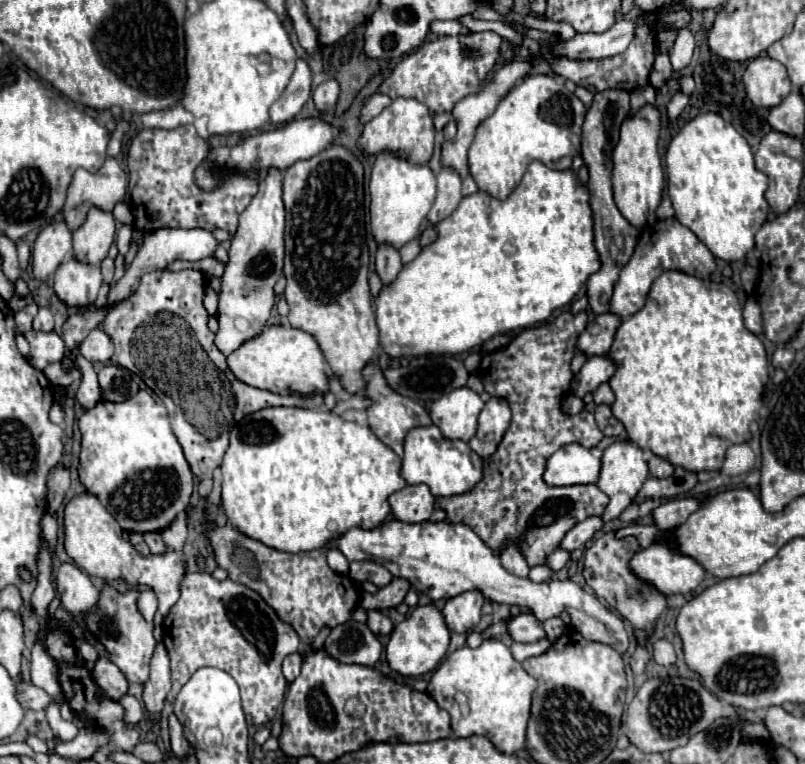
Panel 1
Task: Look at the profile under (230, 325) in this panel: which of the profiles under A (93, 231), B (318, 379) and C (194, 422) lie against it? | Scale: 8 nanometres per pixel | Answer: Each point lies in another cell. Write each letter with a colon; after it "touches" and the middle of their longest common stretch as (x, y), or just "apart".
A: apart
B: touches (247, 341)
C: touches (217, 347)

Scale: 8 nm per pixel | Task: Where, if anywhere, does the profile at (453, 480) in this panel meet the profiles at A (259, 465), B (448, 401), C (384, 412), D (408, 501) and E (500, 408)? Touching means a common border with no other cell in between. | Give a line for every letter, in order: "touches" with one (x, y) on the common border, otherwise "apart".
A: touches (401, 473)
B: touches (445, 436)
C: touches (408, 432)
D: touches (427, 486)
E: touches (473, 451)

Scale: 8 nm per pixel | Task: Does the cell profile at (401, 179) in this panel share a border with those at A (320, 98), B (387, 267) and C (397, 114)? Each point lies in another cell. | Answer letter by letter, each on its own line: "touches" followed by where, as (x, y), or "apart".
A: apart
B: touches (389, 246)
C: touches (402, 157)

